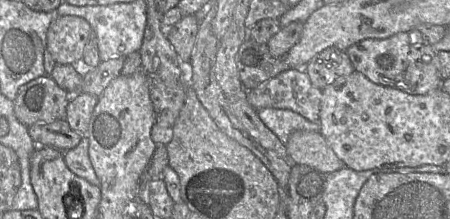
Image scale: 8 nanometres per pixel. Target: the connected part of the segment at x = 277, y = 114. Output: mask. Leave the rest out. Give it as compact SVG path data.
M262 108L257 110L257 113L262 122L285 146L291 133L296 130L320 132L319 122L311 122L292 110Z

